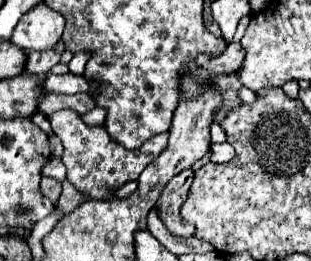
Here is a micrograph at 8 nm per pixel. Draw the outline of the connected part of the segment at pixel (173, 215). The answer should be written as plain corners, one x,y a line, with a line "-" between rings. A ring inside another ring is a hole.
191,169
181,171
177,177
173,177
167,183
167,189
163,191
163,195
157,201
157,209
161,213
161,221
165,223
165,227
173,235
179,235
179,237
191,237
191,235
195,235
193,225
185,223
181,219
181,213
179,213
181,205
187,199
187,191
191,187
191,181
193,181
193,171

